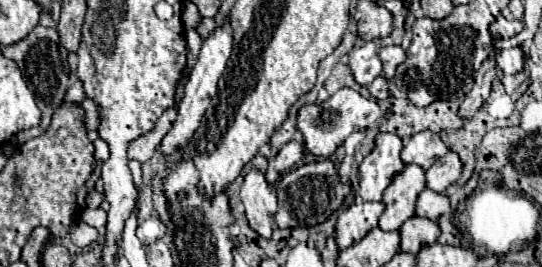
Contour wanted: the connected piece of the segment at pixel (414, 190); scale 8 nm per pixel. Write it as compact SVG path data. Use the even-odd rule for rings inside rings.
M408 164L402 174L394 176L394 182L386 188L386 210L378 222L382 230L398 230L408 218L416 214L418 194L426 188L426 170L418 164Z

